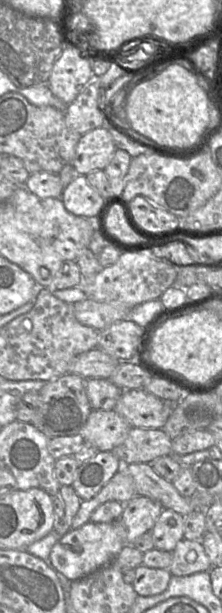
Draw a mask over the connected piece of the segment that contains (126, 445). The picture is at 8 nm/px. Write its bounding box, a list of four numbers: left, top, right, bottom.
[112,427,172,465]

